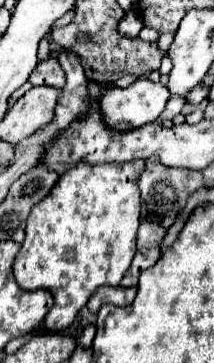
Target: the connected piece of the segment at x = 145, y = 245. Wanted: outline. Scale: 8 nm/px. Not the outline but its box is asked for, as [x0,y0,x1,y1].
[121,219,165,287]

